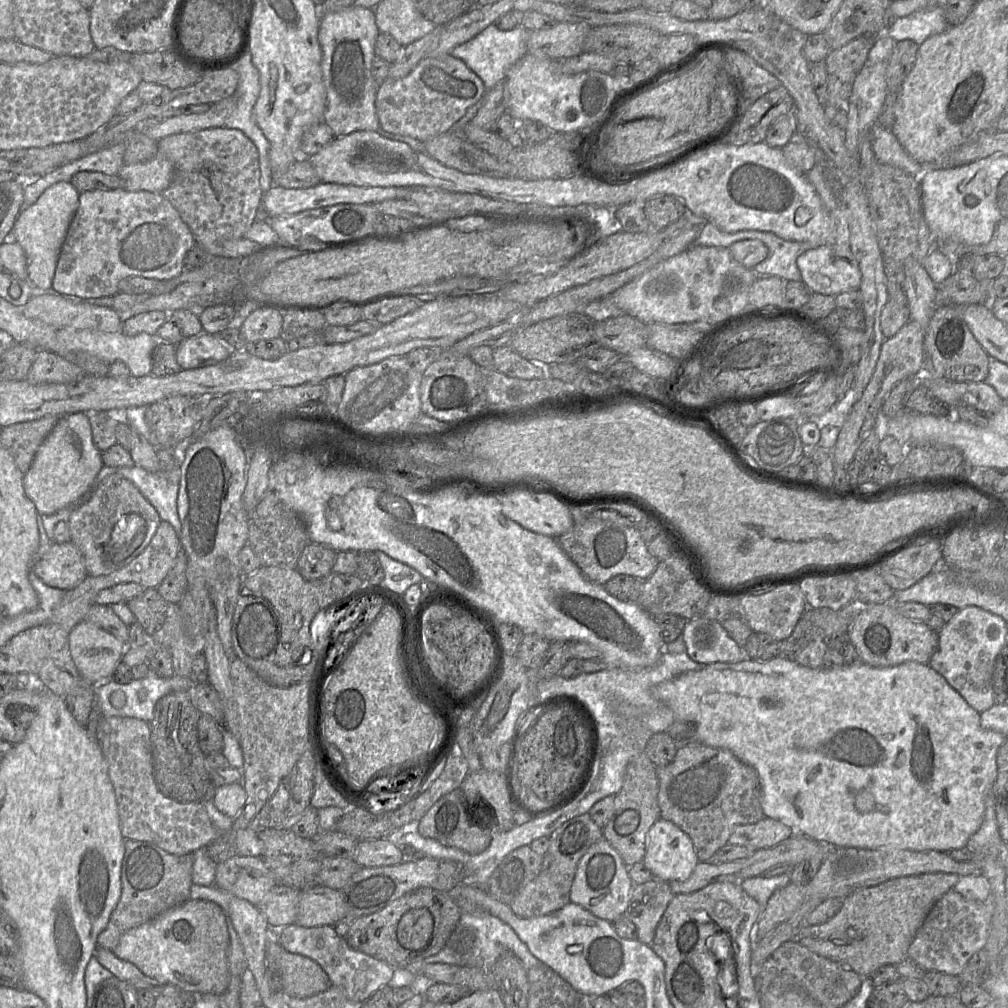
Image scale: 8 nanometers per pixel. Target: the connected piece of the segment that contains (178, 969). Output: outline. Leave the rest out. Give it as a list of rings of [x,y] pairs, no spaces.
[[[188,900],[125,932],[112,952],[116,957],[134,964],[143,974],[163,985],[173,985],[190,994],[222,994],[230,982],[228,946],[227,914],[223,909],[211,901]]]

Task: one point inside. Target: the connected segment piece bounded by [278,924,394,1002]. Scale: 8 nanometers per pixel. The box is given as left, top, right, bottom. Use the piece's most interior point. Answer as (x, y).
(360, 975)

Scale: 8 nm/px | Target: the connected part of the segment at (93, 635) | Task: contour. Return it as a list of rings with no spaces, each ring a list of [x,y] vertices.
[[[82,620],[69,633],[67,648],[83,680],[99,684],[112,678],[126,644],[112,633]]]

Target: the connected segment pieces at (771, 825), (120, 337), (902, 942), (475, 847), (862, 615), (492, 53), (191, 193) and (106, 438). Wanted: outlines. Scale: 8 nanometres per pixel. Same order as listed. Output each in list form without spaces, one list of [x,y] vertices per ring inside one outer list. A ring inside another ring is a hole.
[[[763,818],[754,824],[741,825],[731,833],[728,843],[736,846],[745,846],[753,851],[774,847],[794,834],[794,830],[784,823]]]
[[[91,329],[57,330],[57,339],[70,350],[90,353],[110,364],[116,360],[121,360],[128,365],[131,375],[134,376],[144,376],[151,373],[152,354],[159,343],[157,335],[151,335],[148,333],[128,336],[122,331],[108,333]]]
[[[928,873],[854,890],[843,898],[840,910],[831,919],[818,925],[802,925],[792,941],[849,966],[862,977],[869,976],[881,966],[897,965],[908,957],[908,948],[930,909],[959,879],[955,873]]]
[[[457,788],[443,795],[426,814],[414,824],[413,828],[422,836],[435,839],[442,844],[461,849],[469,854],[479,854],[490,845],[492,838],[492,828],[489,827],[493,813],[491,803],[486,803],[486,808],[480,812],[482,806],[474,807],[467,800],[461,788]]]
[[[893,599],[886,603],[864,605],[847,633],[863,663],[874,667],[895,666],[907,661],[929,664],[939,643],[938,633],[926,622],[914,621],[900,614]]]
[[[491,24],[474,38],[453,48],[450,55],[463,60],[481,78],[488,90],[504,81],[508,70],[527,54],[529,33],[522,26],[502,31],[495,24]]]
[[[216,127],[167,136],[158,142],[158,151],[172,164],[174,177],[162,195],[179,212],[192,231],[196,244],[210,257],[221,256],[222,244],[246,238],[252,224],[261,219],[264,192],[261,189],[259,153],[254,143],[240,130]]]
[[[125,409],[96,410],[89,414],[93,441],[104,452],[117,443],[116,427],[126,422]]]

